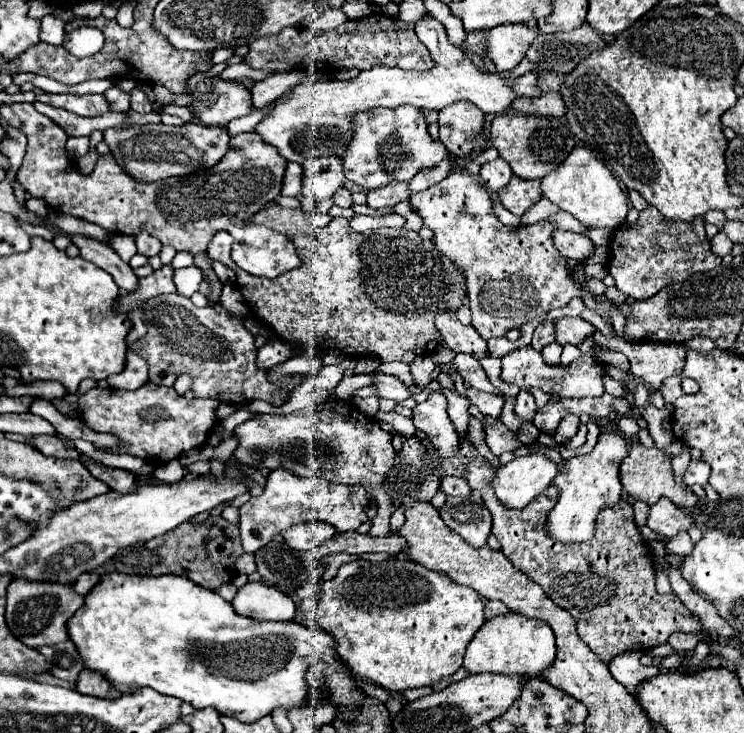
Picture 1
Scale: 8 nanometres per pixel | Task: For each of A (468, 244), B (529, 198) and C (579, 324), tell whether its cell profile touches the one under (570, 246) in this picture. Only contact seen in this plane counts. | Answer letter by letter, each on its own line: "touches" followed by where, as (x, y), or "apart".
A: touches (555, 246)
B: apart
C: apart

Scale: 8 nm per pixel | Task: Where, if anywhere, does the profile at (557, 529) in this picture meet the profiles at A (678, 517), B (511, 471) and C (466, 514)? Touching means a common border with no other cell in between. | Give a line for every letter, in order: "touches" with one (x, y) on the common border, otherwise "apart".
A: apart
B: touches (557, 472)
C: apart

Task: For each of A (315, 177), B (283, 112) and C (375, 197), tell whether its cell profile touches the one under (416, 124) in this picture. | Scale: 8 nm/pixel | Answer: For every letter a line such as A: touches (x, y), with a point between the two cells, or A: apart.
A: touches (341, 166)
B: touches (368, 110)
C: touches (388, 184)

